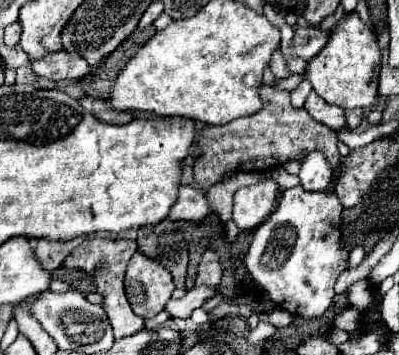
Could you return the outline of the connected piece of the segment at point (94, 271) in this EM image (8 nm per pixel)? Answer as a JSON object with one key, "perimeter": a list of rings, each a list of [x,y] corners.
{"perimeter":[[[86,238],[78,248],[72,250],[72,254],[64,260],[64,266],[70,270],[84,270],[94,276],[96,292],[102,294],[102,308],[106,310],[106,316],[114,328],[114,338],[124,338],[130,334],[136,334],[144,328],[144,318],[136,316],[130,308],[130,302],[124,292],[124,272],[126,264],[136,252],[134,240],[108,240],[108,238]]]}

